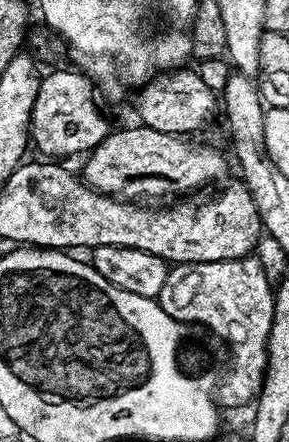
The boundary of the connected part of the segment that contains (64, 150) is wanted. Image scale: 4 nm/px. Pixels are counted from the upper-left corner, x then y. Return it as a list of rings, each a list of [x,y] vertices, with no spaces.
[[[81,71],[52,72],[41,79],[38,98],[34,102],[30,140],[48,158],[87,154],[97,148],[109,134],[110,125],[102,109],[96,105],[97,89],[93,81]]]

